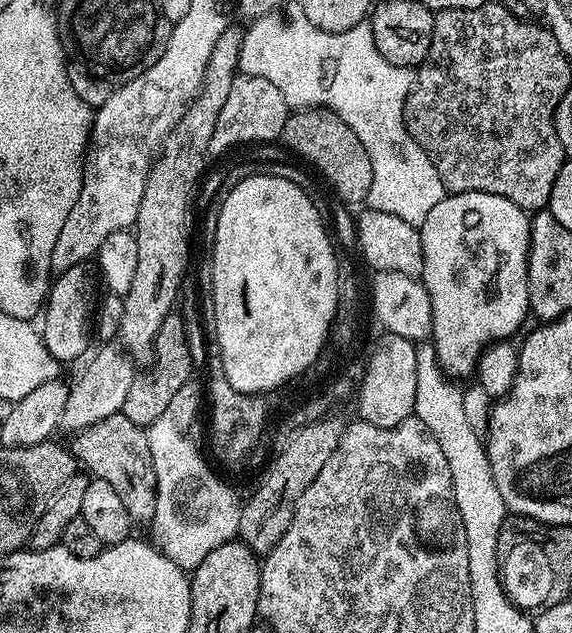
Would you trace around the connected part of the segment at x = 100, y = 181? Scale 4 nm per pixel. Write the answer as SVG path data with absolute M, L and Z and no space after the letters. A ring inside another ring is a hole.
M161 53L145 73L116 86L105 105L94 112L81 193L73 209L69 209L69 217L61 225L61 234L53 245L51 270L55 275L98 256L101 241L109 233L134 228L151 166L157 162L173 125L181 121L187 106L199 96L204 73L203 55Z

